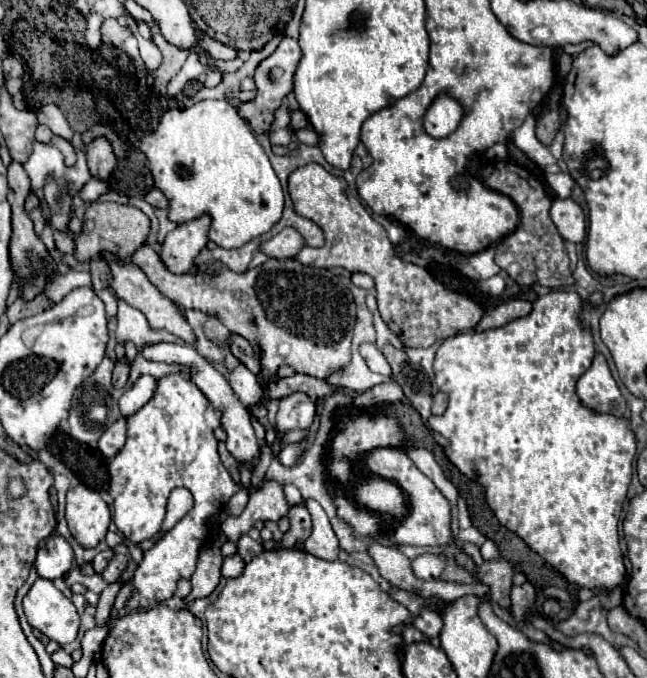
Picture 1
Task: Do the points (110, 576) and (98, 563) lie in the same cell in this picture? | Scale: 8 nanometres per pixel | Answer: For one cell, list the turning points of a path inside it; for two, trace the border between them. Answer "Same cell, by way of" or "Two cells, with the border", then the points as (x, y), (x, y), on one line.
Two cells, with the border (102, 573), (102, 571), (107, 567), (107, 564), (111, 561), (111, 558), (113, 558), (113, 556), (116, 554)

